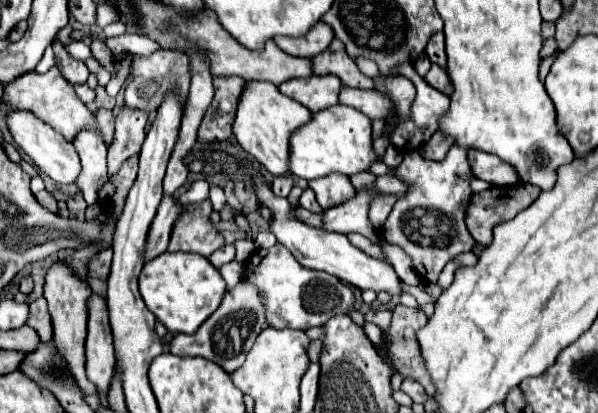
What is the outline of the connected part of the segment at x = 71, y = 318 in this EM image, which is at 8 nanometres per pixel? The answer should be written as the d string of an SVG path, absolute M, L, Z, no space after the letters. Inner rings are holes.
M60 260L56 262L48 274L46 274L46 284L44 284L44 298L48 300L48 310L52 316L52 328L54 328L54 346L58 348L58 352L66 358L68 368L72 372L72 376L76 378L76 384L80 386L80 390L84 394L96 394L96 386L86 378L84 372L84 364L86 364L86 356L84 356L84 340L86 340L86 320L88 320L88 308L86 308L86 300L92 294L90 286L82 280L78 280L72 270Z

